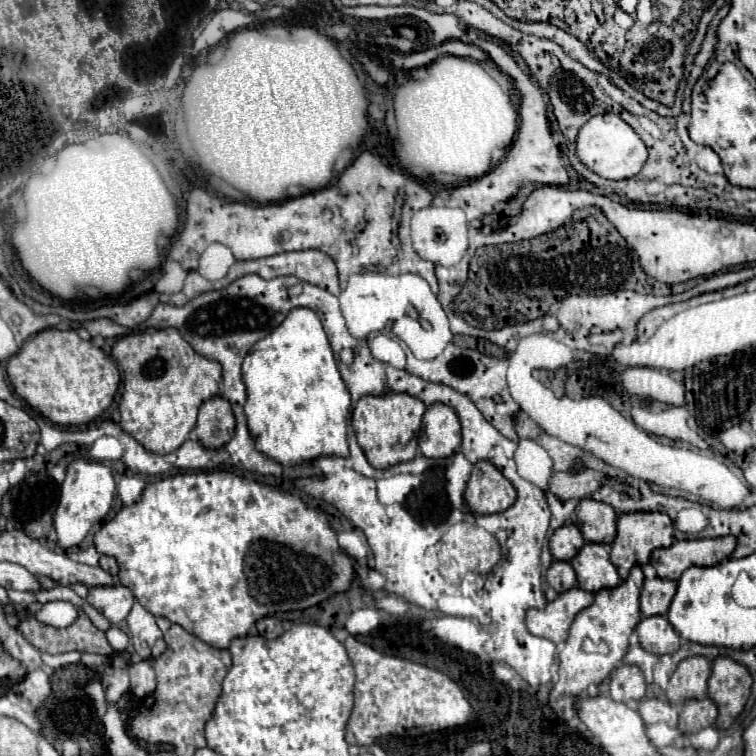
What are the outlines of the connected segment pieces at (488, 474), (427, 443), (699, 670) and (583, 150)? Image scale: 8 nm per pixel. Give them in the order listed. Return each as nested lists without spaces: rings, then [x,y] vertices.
[[[475,462],[465,490],[465,502],[475,514],[503,512],[513,506],[515,500],[517,490],[493,462]]]
[[[431,404],[425,410],[423,416],[423,434],[427,440],[419,440],[419,448],[423,452],[423,456],[427,458],[447,458],[451,454],[455,454],[461,446],[461,424],[459,424],[459,416],[455,414],[455,410],[447,404]]]
[[[691,656],[681,660],[673,672],[665,696],[671,704],[681,706],[689,698],[703,700],[707,696],[707,680],[711,676],[711,660],[705,656]]]
[[[599,114],[587,120],[587,124],[579,130],[577,136],[577,156],[591,168],[595,174],[611,180],[631,178],[635,176],[643,164],[647,162],[647,148],[639,134],[617,114]]]

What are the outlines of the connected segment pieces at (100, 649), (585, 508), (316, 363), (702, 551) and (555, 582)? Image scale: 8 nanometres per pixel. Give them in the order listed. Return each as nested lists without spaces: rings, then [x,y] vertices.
[[[79,608],[79,618],[67,628],[45,626],[35,616],[27,616],[17,622],[17,630],[25,636],[25,640],[31,646],[49,654],[79,650],[79,652],[95,652],[111,656],[115,652],[109,646],[105,632],[95,628],[81,608]]]
[[[585,498],[575,508],[575,524],[579,526],[583,538],[587,542],[599,542],[599,544],[611,544],[615,538],[615,520],[617,514],[613,506]]]
[[[293,308],[271,334],[253,344],[251,352],[243,360],[243,382],[247,386],[245,416],[259,452],[267,452],[267,456],[271,456],[273,460],[291,466],[319,458],[323,454],[349,456],[347,416],[351,406],[351,394],[339,374],[323,324],[313,310]]]
[[[735,536],[719,538],[693,538],[677,540],[669,548],[657,548],[651,554],[651,566],[659,578],[679,580],[679,576],[691,566],[711,566],[729,558],[737,548]]]
[[[553,560],[549,570],[547,570],[547,582],[557,592],[565,592],[567,588],[573,588],[577,584],[577,576],[575,576],[575,570],[569,562]]]

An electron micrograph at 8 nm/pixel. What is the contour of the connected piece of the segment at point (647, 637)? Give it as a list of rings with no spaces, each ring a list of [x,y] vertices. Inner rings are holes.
[[[665,616],[641,618],[637,624],[639,644],[653,654],[673,654],[681,646],[681,638]]]

